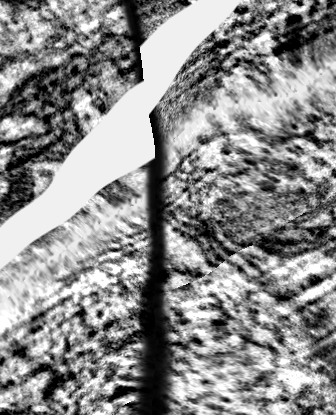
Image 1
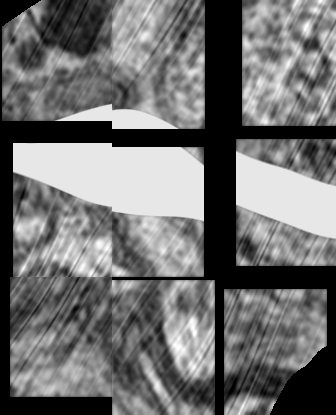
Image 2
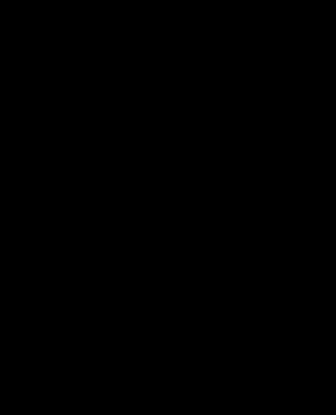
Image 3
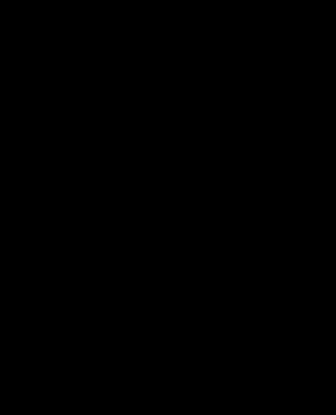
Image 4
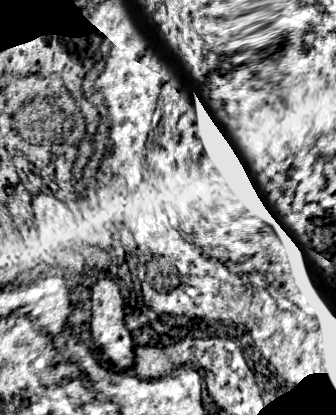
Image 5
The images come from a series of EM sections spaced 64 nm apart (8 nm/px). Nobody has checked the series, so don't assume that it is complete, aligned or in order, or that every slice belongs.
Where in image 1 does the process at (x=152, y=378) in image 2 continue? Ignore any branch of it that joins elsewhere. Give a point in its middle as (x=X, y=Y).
(x=14, y=129)

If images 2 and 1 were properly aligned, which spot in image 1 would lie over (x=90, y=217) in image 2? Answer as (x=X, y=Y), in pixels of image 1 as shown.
(x=220, y=164)

